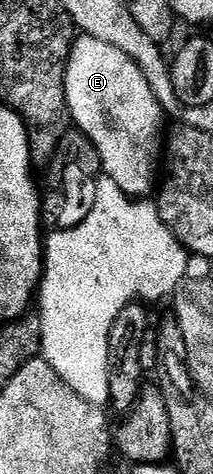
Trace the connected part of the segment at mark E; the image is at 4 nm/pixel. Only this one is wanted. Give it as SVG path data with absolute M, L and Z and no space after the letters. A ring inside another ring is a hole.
M80 36L72 44L64 87L71 121L96 146L103 173L129 198L147 199L158 182L166 115L138 64L102 40Z

